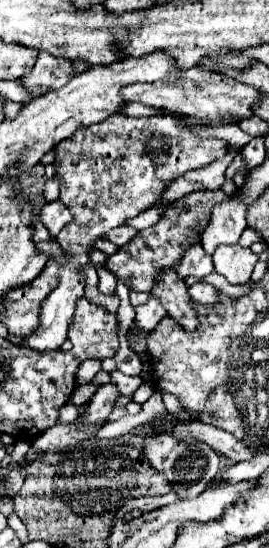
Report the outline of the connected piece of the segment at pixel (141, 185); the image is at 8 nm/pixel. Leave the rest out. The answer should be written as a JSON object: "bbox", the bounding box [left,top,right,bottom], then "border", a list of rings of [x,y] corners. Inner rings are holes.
{"bbox":[24,114,226,352],"border":[[[114,114],[94,126],[80,126],[72,138],[62,140],[54,160],[58,164],[56,176],[62,180],[60,200],[70,208],[74,220],[62,228],[58,240],[72,252],[72,260],[68,262],[68,268],[60,272],[58,288],[44,300],[40,328],[26,338],[24,346],[38,352],[58,350],[66,340],[76,300],[84,292],[82,270],[90,266],[88,254],[94,248],[94,242],[104,238],[110,228],[122,226],[128,218],[154,206],[178,176],[208,166],[224,156],[226,148],[226,140],[202,138],[172,114],[148,118]]]}

